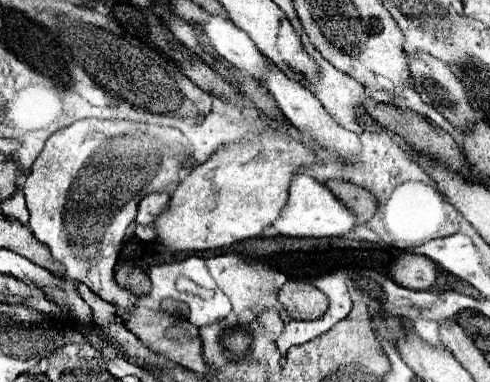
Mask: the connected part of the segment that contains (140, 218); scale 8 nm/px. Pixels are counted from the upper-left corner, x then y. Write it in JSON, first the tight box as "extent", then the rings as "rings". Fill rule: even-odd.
{"extent":[136,192,170,224],"rings":[[[156,192],[156,194],[144,196],[138,204],[136,222],[138,224],[154,224],[154,220],[164,210],[168,210],[168,202],[170,202],[170,194],[166,194],[166,192]]]}

